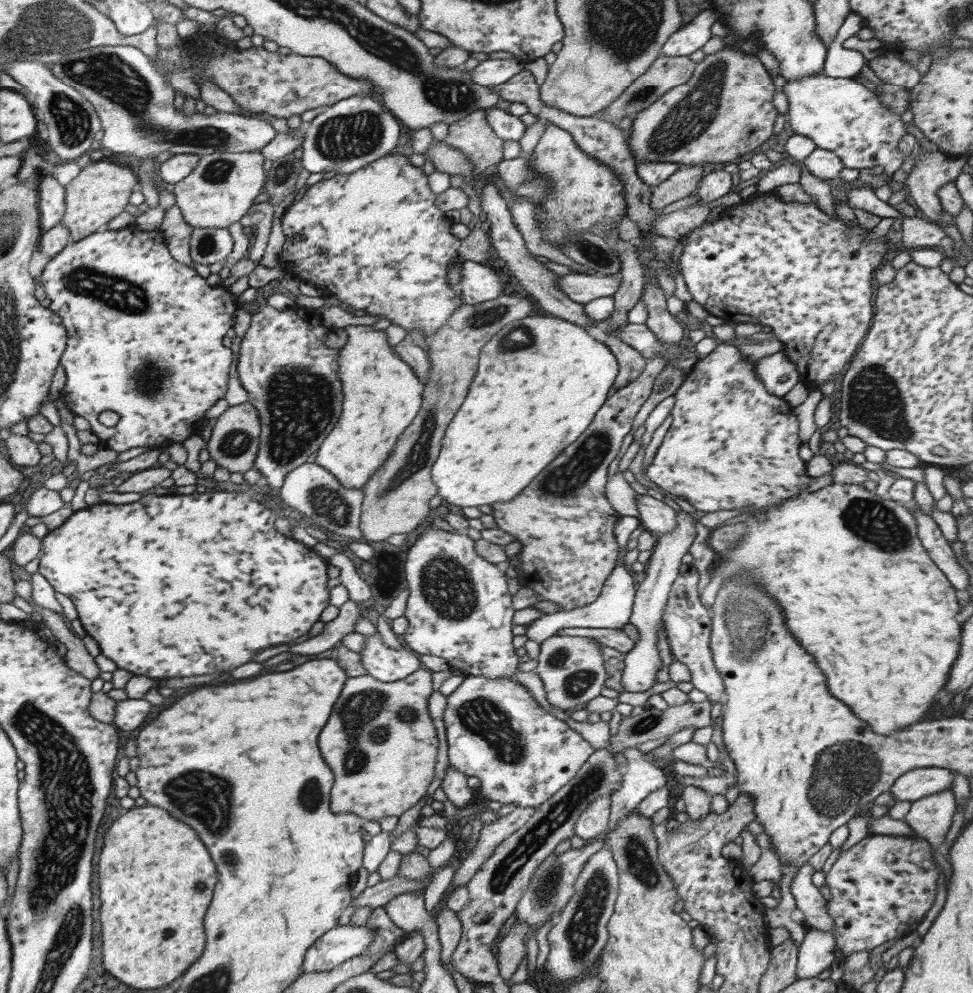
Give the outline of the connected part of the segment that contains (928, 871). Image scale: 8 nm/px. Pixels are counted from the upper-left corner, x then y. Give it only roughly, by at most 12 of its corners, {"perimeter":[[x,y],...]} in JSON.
{"perimeter":[[866,835],[830,872],[839,960],[920,924],[940,876],[922,837]]}

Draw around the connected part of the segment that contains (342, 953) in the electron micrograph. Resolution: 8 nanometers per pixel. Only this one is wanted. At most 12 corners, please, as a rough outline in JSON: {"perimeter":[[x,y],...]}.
{"perimeter":[[366,924],[336,926],[303,958],[304,973],[332,970],[373,941]]}

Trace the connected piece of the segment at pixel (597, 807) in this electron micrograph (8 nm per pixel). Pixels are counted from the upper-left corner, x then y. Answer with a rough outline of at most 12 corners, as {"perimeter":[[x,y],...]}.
{"perimeter":[[610,796],[594,799],[574,823],[584,841],[609,823]]}

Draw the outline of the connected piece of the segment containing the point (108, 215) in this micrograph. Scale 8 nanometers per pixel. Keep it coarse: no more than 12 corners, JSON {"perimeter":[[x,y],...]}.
{"perimeter":[[105,159],[65,186],[62,222],[79,241],[124,212],[133,168]]}

